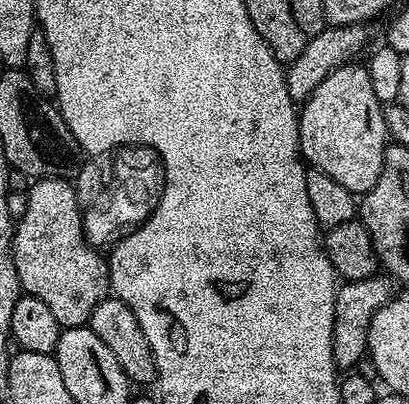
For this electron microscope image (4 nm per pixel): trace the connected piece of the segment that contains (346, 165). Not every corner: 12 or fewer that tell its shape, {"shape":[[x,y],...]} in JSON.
{"shape":[[367,67],[326,74],[299,109],[300,154],[363,194],[389,143]]}

